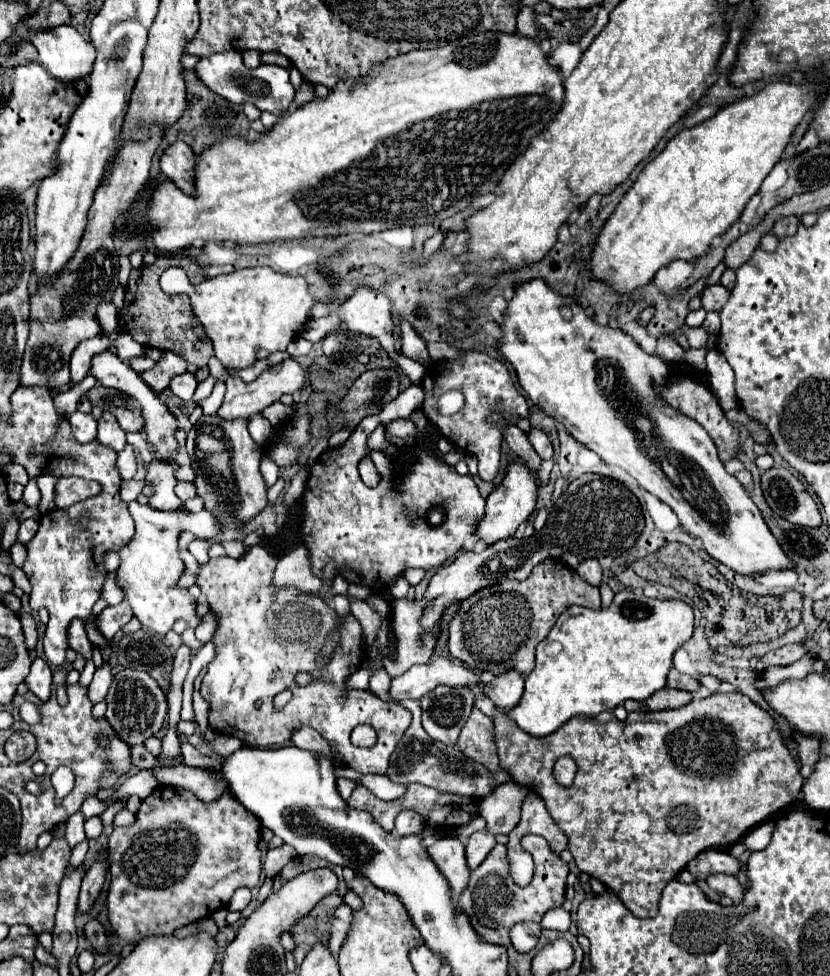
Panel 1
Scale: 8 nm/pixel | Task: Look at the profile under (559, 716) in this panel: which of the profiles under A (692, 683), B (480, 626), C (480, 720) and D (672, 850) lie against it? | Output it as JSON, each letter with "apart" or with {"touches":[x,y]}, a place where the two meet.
{"A":{"touches":[667,676]},"B":{"touches":[552,627]},"C":"apart","D":{"touches":[548,733]}}

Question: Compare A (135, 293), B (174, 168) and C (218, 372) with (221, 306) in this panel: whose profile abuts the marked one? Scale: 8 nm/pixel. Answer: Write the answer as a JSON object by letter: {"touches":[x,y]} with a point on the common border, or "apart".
{"A":{"touches":[190,306]},"B":"apart","C":{"touches":[220,361]}}

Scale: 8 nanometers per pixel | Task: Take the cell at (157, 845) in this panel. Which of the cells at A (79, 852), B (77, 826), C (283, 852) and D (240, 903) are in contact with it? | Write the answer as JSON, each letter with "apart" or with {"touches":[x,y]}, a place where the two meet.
{"A":"apart","B":"apart","C":{"touches":[261,863]},"D":{"touches":[233,893]}}

